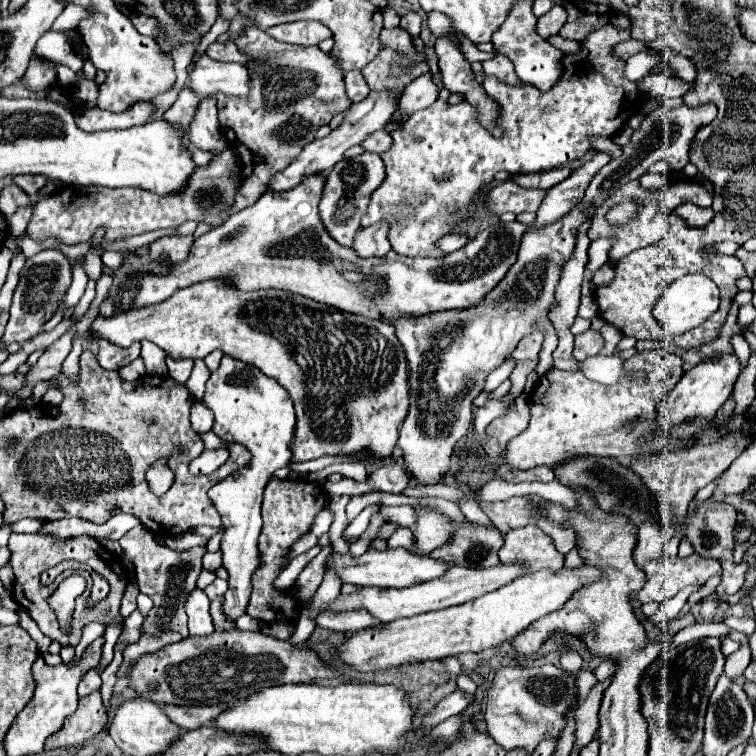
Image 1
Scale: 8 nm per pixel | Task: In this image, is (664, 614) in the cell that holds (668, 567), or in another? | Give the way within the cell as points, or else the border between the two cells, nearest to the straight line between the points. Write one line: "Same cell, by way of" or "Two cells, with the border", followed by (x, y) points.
Two cells, with the border (660, 604), (664, 601), (673, 598), (679, 591), (681, 591), (687, 586), (702, 586)

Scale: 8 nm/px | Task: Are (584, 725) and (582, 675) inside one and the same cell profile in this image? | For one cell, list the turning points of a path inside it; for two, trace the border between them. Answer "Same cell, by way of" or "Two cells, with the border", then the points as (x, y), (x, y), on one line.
Two cells, with the border (575, 708), (581, 706), (591, 688), (598, 681)

